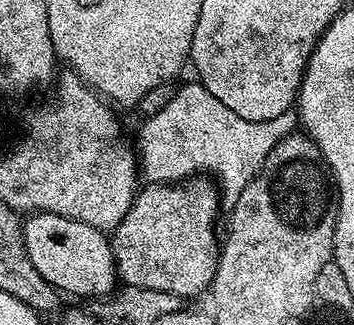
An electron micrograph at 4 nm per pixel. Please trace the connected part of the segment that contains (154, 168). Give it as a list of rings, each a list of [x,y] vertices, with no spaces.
[[[193,80],[177,89],[173,99],[166,108],[162,108],[156,115],[145,117],[140,126],[140,146],[138,142],[138,158],[142,163],[142,170],[148,173],[147,181],[180,184],[193,176],[211,176],[225,203],[235,202],[237,196],[259,174],[262,164],[266,164],[266,156],[274,152],[274,148],[287,134],[293,133],[298,126],[298,114],[295,109],[282,112],[282,116],[274,116],[274,120],[242,120],[238,112],[226,108],[218,96],[214,96],[207,85]]]

